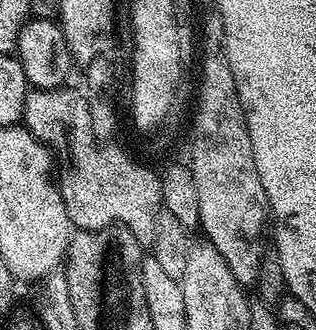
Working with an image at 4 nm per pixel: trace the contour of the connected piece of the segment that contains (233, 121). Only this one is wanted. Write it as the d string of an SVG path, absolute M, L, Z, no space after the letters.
M226 48L214 51L206 59L206 87L202 87L202 115L198 115L198 159L194 159L194 171L198 171L198 191L202 191L202 213L198 218L200 231L213 244L226 261L232 273L243 285L254 285L258 281L258 270L268 248L262 240L266 231L266 219L271 218L270 202L260 185L260 173L252 153L252 141L248 137L246 115L236 89L234 71L226 56Z

